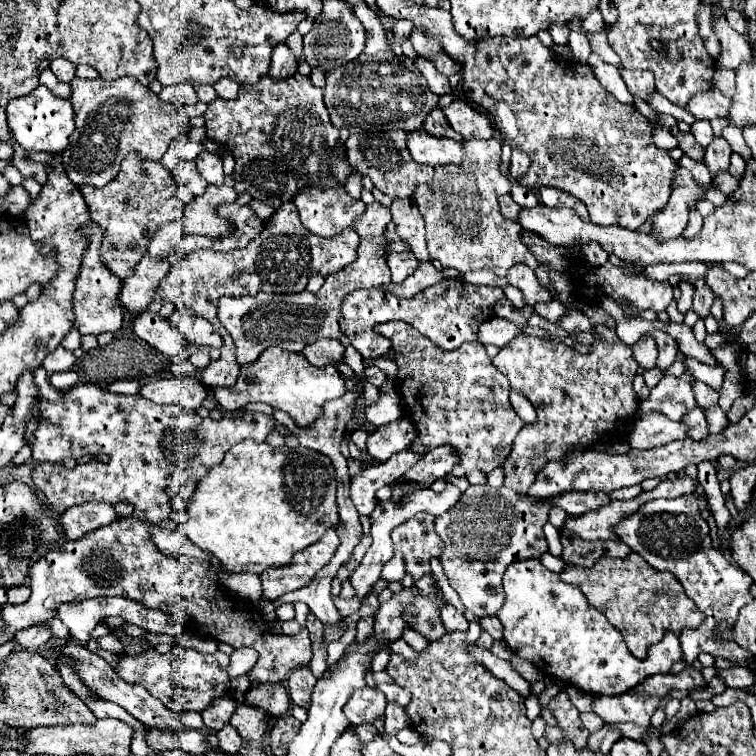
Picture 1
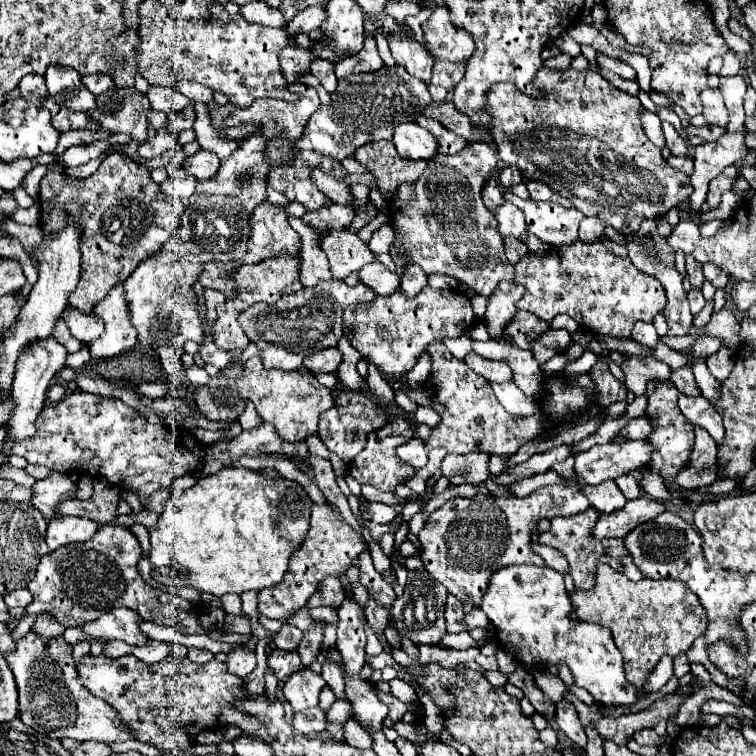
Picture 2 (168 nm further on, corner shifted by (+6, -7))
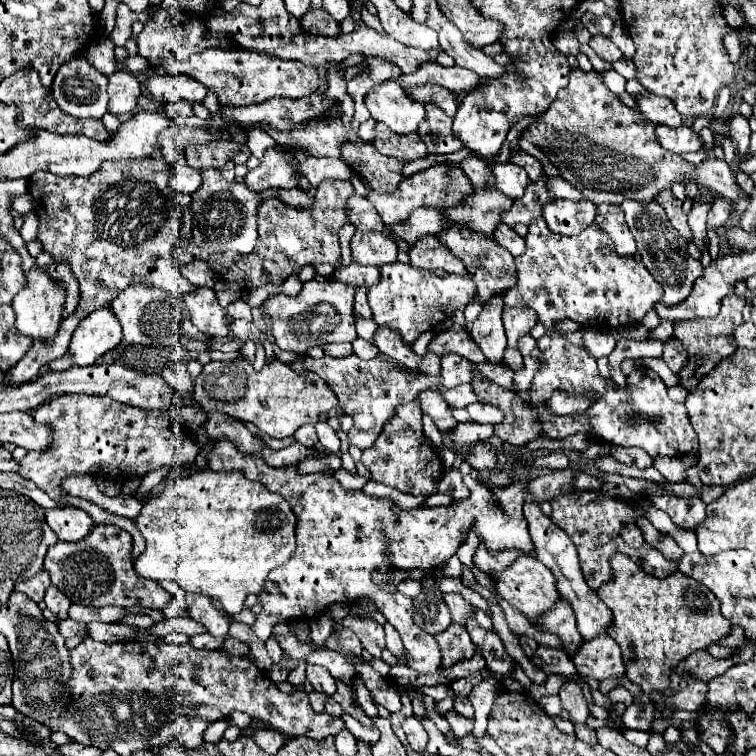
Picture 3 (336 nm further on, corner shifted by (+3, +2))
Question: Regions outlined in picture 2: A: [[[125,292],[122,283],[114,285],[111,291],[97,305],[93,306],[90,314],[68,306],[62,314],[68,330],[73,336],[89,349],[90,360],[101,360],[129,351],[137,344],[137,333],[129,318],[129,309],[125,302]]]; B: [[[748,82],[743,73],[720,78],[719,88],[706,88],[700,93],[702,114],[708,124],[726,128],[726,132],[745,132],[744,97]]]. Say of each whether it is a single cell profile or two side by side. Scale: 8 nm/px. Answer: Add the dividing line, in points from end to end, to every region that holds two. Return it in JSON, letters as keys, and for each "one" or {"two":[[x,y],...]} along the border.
{"A":{"two":[[91,313],[101,320],[103,330],[96,339],[88,340],[83,344]]},"B":{"two":[[719,87],[727,110],[726,127]]}}

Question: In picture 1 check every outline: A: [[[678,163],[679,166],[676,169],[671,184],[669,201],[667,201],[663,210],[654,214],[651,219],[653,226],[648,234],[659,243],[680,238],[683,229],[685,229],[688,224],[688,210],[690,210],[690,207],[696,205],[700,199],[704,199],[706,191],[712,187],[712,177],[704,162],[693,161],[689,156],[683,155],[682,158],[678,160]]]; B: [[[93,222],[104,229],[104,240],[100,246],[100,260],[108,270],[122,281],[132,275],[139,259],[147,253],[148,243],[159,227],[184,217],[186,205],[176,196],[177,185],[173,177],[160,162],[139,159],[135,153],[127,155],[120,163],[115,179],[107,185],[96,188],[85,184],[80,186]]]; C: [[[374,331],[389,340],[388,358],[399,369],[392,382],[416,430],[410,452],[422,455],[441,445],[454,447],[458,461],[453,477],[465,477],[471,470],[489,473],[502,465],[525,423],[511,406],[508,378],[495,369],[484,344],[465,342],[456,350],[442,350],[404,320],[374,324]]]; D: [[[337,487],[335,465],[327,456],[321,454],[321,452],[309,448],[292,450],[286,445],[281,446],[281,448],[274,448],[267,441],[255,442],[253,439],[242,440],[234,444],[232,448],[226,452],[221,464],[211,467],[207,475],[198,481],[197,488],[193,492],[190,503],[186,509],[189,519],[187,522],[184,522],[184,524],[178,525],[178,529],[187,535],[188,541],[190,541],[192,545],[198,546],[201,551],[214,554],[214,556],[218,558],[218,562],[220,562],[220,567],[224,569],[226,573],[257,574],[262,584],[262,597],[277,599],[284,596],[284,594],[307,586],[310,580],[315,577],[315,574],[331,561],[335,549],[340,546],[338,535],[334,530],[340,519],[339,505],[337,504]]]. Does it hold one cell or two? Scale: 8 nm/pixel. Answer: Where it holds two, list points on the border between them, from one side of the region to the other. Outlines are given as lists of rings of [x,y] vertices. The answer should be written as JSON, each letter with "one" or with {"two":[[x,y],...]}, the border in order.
{"A":{"two":[[679,166],[682,166],[706,190]]},"B":"one","C":"one","D":{"two":[[333,529],[328,529],[316,541],[300,549],[288,564],[266,568],[258,575]]}}

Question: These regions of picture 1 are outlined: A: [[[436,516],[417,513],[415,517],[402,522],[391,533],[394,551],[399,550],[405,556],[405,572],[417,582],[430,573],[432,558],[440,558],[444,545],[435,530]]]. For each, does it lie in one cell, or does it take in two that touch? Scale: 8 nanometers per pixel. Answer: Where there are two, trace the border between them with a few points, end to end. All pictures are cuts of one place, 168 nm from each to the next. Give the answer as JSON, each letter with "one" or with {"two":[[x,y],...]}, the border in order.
{"A":"one"}

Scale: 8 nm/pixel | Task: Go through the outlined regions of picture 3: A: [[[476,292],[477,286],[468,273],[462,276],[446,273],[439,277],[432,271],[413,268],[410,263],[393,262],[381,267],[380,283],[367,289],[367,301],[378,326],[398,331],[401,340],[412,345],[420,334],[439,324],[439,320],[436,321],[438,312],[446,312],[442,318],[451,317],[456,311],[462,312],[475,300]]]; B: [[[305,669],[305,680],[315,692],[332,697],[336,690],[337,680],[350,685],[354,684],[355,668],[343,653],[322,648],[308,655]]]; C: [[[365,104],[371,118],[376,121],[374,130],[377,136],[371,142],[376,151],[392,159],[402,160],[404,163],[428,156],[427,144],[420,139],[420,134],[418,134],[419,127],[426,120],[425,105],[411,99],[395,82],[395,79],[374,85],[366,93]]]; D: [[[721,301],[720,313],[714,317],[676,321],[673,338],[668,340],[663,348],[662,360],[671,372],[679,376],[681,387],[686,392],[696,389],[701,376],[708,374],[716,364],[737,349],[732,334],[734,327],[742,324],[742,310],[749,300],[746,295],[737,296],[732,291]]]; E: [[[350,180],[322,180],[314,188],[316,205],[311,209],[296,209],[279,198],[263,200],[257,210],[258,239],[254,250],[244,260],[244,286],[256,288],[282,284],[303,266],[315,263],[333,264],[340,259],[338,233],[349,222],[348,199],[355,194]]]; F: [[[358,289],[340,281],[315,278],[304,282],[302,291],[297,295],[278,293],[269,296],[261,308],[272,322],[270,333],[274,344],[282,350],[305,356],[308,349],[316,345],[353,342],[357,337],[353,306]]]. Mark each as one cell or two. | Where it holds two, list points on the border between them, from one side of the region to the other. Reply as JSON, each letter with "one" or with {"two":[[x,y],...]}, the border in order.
{"A":"one","B":{"two":[[306,663],[321,665],[337,679]]},"C":{"two":[[376,121],[382,122],[397,134],[408,134],[417,131]]},"D":{"two":[[673,338],[681,344],[687,355],[687,361],[677,374]]},"E":"one","F":"one"}

